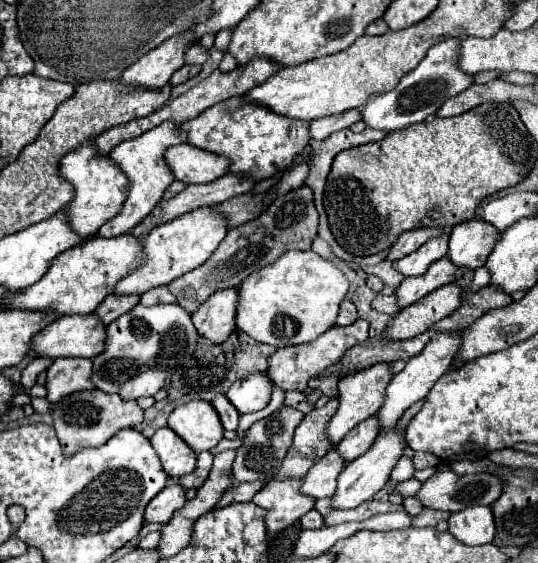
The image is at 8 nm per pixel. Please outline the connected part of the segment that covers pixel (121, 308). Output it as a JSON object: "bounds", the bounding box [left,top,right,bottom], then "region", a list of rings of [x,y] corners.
{"bounds":[95,294,139,324],"region":[[[109,294],[101,306],[95,310],[95,314],[105,322],[105,324],[111,324],[113,320],[117,320],[121,314],[127,314],[129,310],[133,310],[133,306],[139,304],[139,294],[131,294],[125,298],[117,298],[117,294]]]}

